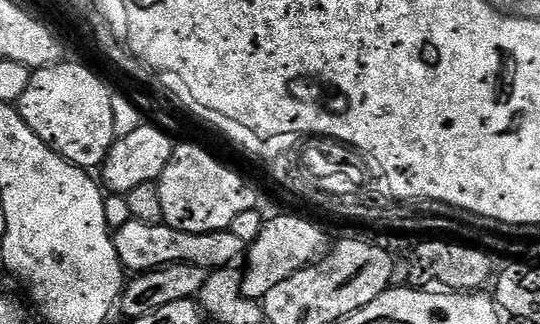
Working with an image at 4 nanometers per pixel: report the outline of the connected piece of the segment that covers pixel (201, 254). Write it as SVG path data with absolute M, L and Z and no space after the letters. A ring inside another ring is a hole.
M132 220L128 224L117 227L113 235L114 247L118 253L118 259L122 261L123 271L134 276L179 264L199 266L207 272L233 267L248 249L248 243L240 240L240 236L236 236L230 229L217 230L211 234L193 234L192 232L180 232L165 224L153 226L147 222Z

